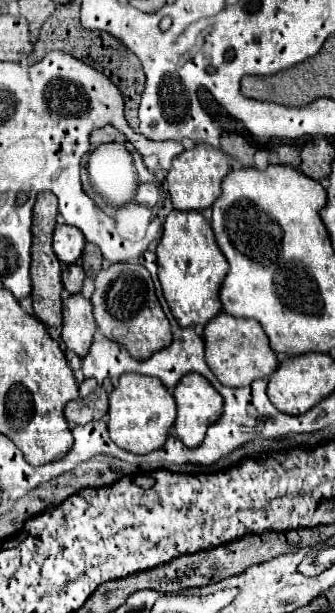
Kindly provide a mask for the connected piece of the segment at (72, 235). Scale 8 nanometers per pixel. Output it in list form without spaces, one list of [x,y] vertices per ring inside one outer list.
[[[59,224],[53,234],[53,250],[57,258],[65,264],[75,264],[79,262],[85,246],[85,236],[67,224]]]

